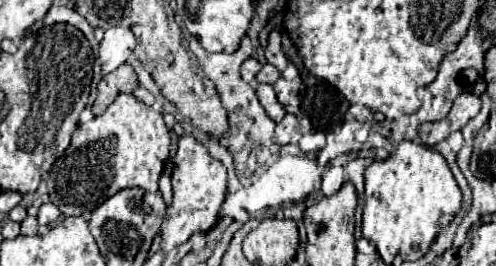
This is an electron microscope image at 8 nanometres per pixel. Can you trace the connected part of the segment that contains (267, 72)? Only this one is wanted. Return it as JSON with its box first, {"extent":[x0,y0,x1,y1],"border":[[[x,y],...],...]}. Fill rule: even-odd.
{"extent":[256,63,280,85],"border":[[[266,63],[266,65],[260,69],[260,73],[256,75],[256,81],[258,81],[258,83],[268,83],[268,85],[274,85],[278,77],[280,77],[280,71],[278,71],[274,65]]]}

